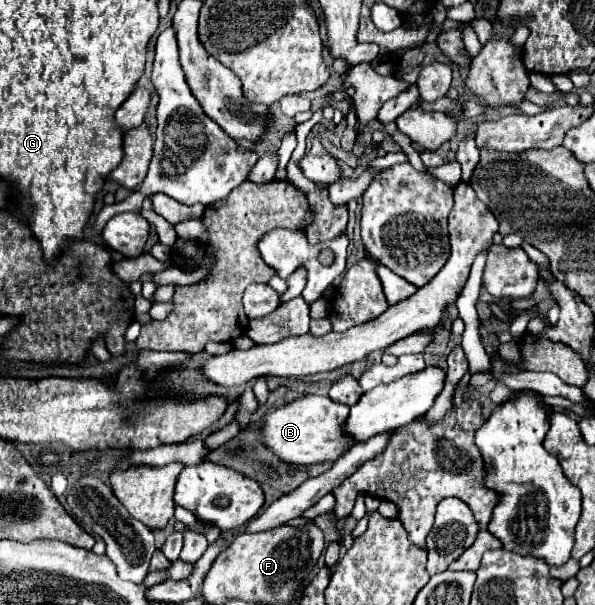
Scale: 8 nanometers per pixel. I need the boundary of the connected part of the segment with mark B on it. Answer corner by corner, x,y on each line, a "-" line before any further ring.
299,396
263,418
259,426
263,432
263,446
273,450
273,454
287,464
311,466
319,462
333,462
349,448
349,440
343,434
347,414
349,406
333,402
329,396

